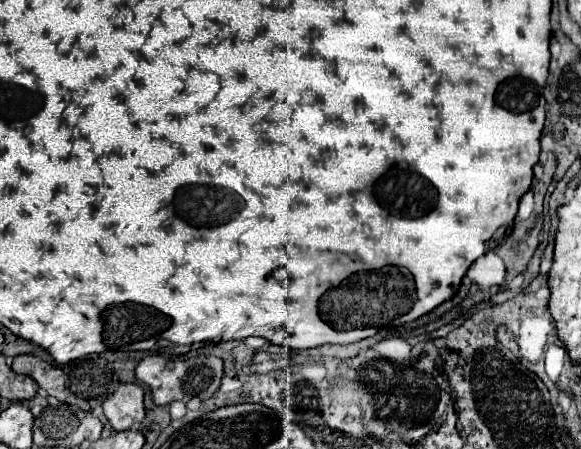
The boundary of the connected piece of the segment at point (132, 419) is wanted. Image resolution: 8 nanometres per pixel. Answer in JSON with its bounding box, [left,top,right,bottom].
[103,384,145,430]

